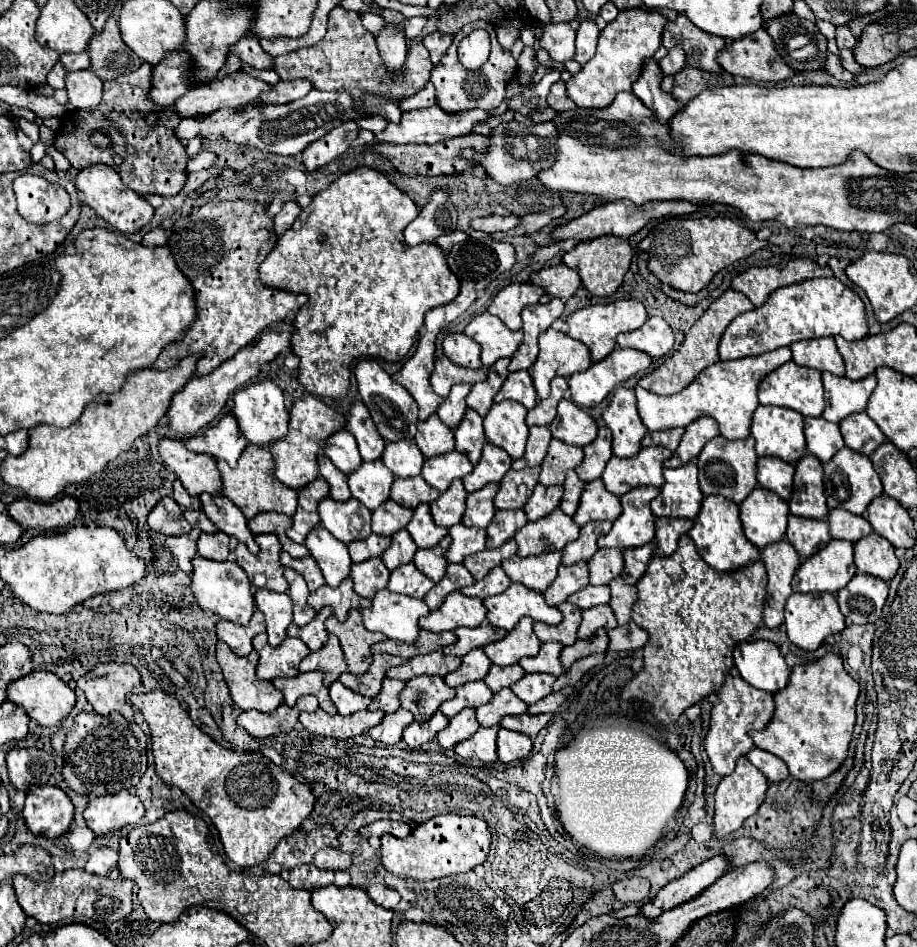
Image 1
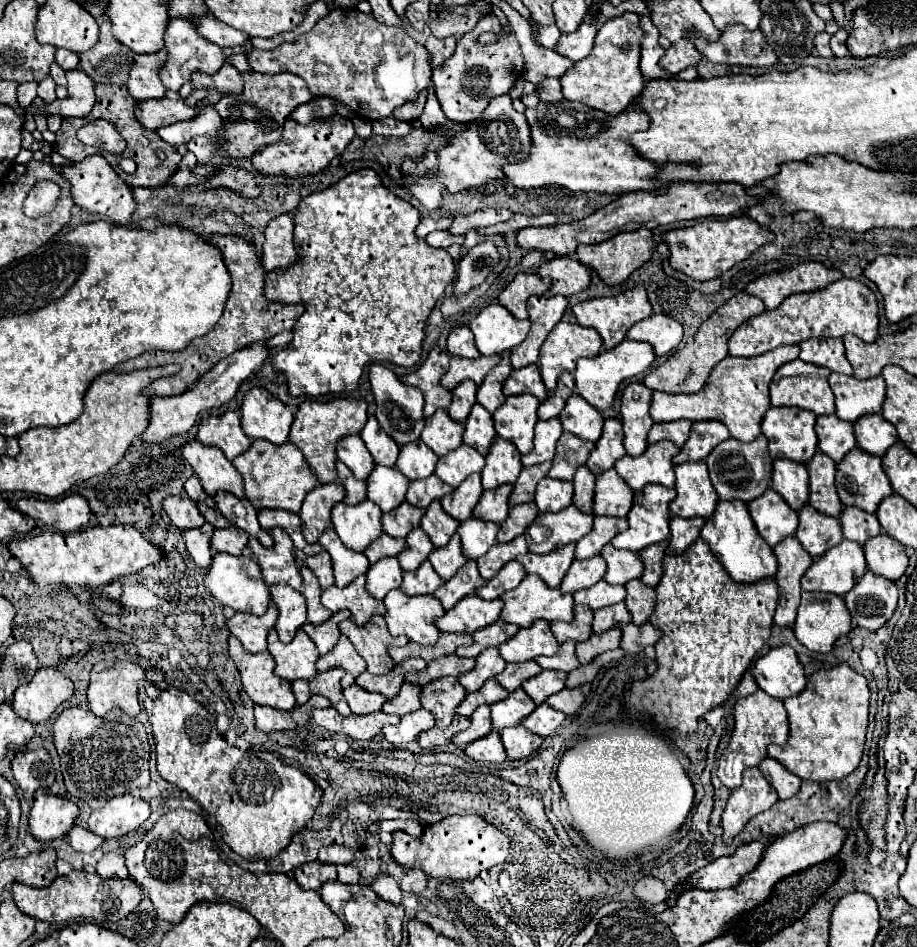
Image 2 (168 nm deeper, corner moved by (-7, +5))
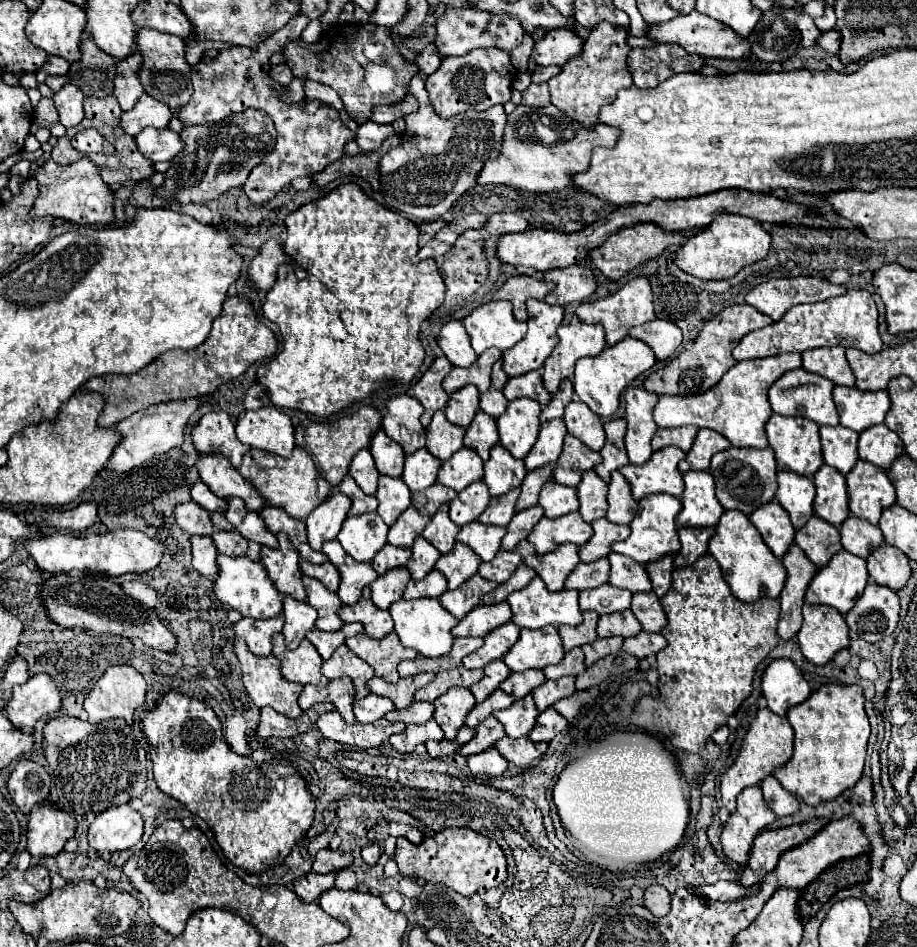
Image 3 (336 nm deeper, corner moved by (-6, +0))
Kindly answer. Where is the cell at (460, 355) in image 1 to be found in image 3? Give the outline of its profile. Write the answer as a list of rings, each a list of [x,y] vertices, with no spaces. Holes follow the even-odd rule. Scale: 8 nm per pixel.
[[[461,321],[445,323],[437,335],[437,343],[455,367],[469,367],[473,361],[477,361],[477,355],[469,345],[469,335],[465,333]]]

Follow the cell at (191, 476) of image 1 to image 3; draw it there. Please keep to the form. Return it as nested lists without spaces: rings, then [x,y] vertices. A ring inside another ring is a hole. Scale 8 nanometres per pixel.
[[[201,455],[197,461],[197,469],[201,475],[201,481],[209,485],[217,497],[241,497],[249,511],[261,511],[267,503],[257,493],[257,489],[241,477],[241,473],[231,465],[225,457],[213,457],[213,455]]]

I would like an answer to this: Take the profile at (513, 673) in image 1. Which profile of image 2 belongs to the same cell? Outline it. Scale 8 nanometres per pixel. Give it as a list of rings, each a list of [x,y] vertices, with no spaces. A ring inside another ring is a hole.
[[[526,660],[526,662],[516,662],[516,664],[506,664],[506,668],[496,676],[496,680],[508,690],[516,690],[524,680],[536,676],[538,672],[542,672],[542,668],[538,666],[536,660]]]

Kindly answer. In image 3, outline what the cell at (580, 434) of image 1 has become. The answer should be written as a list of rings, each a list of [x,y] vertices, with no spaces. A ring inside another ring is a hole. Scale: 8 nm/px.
[[[573,401],[565,407],[565,417],[563,417],[569,433],[577,439],[581,439],[589,449],[601,451],[605,443],[605,431],[601,417],[597,417],[585,403]]]

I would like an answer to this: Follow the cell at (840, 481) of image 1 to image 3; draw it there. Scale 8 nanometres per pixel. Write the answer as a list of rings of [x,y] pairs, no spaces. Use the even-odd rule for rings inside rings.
[[[857,461],[847,475],[849,509],[855,517],[877,525],[883,509],[895,505],[895,487],[881,467]]]

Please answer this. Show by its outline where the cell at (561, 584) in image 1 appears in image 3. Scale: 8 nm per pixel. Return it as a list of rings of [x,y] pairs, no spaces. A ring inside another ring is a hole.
[[[597,559],[593,563],[579,563],[577,569],[567,577],[565,589],[589,589],[609,581],[609,559]]]

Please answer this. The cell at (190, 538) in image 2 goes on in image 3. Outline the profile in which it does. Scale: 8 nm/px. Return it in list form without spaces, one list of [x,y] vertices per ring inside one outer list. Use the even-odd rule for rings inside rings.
[[[191,537],[191,545],[193,545],[193,567],[209,577],[215,579],[219,573],[217,567],[217,549],[211,537]]]

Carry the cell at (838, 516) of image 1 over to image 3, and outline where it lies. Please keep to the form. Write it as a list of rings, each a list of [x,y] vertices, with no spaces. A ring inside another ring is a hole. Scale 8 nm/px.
[[[853,515],[843,521],[839,531],[841,531],[843,549],[863,559],[867,559],[883,543],[883,535],[877,525],[871,525],[869,521]]]

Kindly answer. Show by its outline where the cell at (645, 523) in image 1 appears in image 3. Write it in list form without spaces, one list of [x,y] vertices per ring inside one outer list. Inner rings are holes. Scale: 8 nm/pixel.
[[[649,495],[643,497],[639,501],[639,509],[635,519],[631,521],[631,535],[625,541],[613,543],[613,551],[627,555],[635,561],[639,561],[641,565],[653,563],[669,553],[677,553],[681,549],[679,545],[679,537],[677,537],[677,527],[675,527],[675,517],[681,511],[681,501],[673,495]]]

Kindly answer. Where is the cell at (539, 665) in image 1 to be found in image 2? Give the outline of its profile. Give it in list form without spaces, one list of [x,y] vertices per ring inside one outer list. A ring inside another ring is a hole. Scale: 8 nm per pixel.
[[[566,640],[564,644],[560,644],[558,652],[554,656],[538,656],[536,662],[542,666],[542,668],[548,668],[548,670],[562,670],[562,672],[570,672],[574,668],[578,668],[578,658],[574,654],[574,642]]]

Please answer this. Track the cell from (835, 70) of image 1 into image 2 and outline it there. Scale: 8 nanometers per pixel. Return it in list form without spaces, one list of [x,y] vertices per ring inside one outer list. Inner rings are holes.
[[[822,32],[822,34],[818,34],[818,40],[814,40],[814,46],[816,46],[816,50],[818,50],[818,54],[822,56],[822,58],[834,58],[834,54],[832,54],[832,50],[830,50],[830,36],[826,34],[826,32]]]

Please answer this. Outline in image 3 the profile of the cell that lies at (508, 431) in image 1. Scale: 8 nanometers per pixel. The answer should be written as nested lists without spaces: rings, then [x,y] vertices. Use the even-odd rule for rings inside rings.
[[[515,399],[509,403],[507,413],[497,419],[499,443],[509,449],[515,459],[525,459],[539,435],[541,405],[533,399]]]

